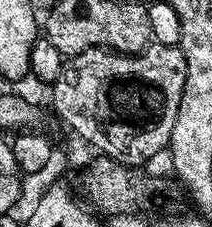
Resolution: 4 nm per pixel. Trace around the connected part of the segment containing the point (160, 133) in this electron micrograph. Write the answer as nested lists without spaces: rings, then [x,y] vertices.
[[[153,42],[139,54],[84,50],[72,55],[52,82],[53,110],[66,127],[72,122],[99,122],[99,130],[111,146],[104,157],[141,168],[168,147],[186,84],[187,60],[180,46]]]

